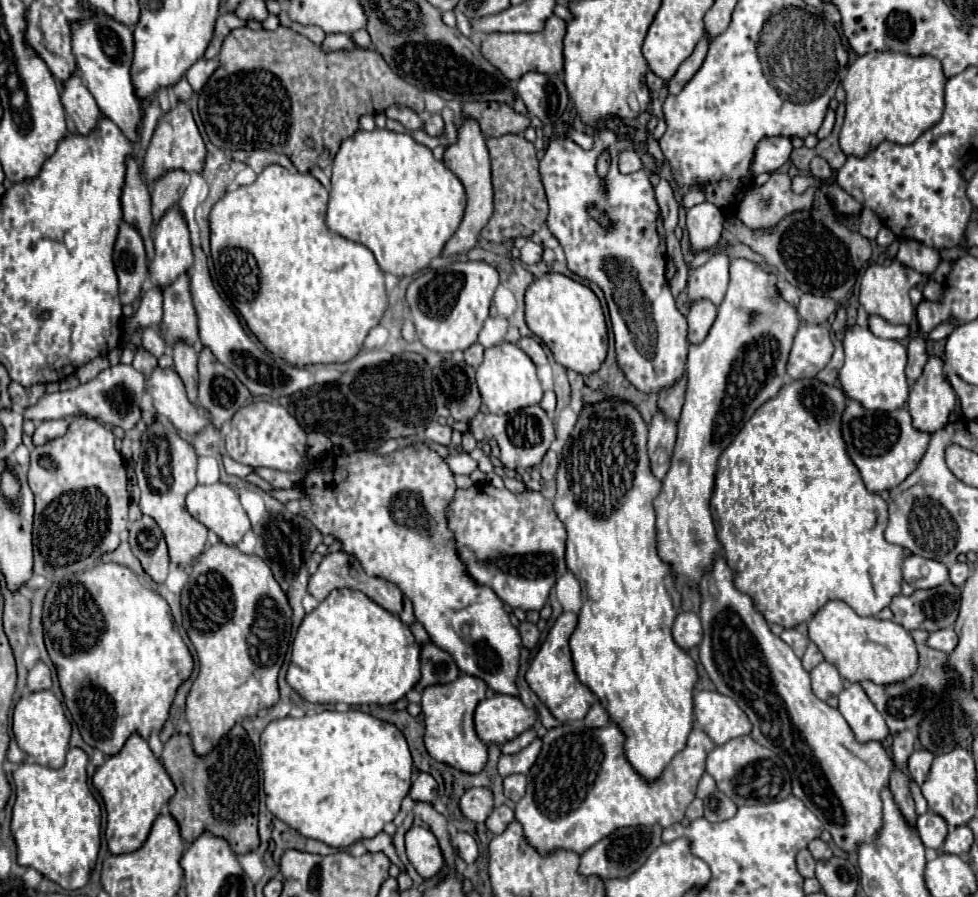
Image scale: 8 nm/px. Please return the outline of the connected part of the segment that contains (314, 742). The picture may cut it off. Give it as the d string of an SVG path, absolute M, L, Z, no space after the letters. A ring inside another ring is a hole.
M360 710L320 712L302 718L280 718L266 726L260 738L264 792L268 810L306 838L320 840L334 848L346 848L358 840L374 838L384 824L400 812L400 802L410 790L412 756L402 732Z

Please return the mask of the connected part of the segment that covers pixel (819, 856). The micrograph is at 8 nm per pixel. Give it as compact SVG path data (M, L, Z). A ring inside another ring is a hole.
M820 838L812 840L812 842L808 844L808 850L810 850L810 854L814 856L814 860L830 860L830 858L832 858L830 846L828 846L826 842L822 842Z

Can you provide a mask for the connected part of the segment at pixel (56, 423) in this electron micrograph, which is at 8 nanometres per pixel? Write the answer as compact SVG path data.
M46 420L46 422L42 422L36 428L32 440L34 440L36 446L42 446L42 444L46 444L46 442L62 436L66 430L68 430L68 422L66 420Z

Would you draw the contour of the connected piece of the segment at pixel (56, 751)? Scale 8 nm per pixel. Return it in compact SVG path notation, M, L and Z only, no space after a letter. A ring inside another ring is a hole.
M50 690L32 692L18 700L14 706L12 716L12 730L18 746L34 758L36 764L48 766L48 768L62 768L66 752L68 752L68 740L70 740L70 722L64 716L64 708L60 700Z

